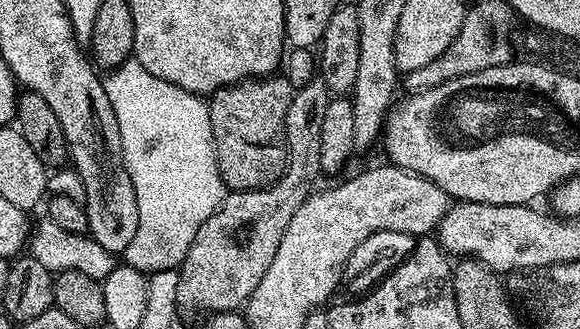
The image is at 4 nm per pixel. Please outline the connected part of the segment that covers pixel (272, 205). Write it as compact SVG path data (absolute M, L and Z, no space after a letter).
M315 76L307 86L297 89L290 98L288 113L285 115L286 168L278 179L266 188L229 191L217 210L208 218L207 222L204 222L204 225L200 226L192 246L189 247L188 254L185 255L184 262L178 268L180 278L177 304L181 311L237 311L255 292L256 286L260 284L260 280L264 278L268 266L272 264L272 259L276 256L276 249L280 246L280 239L284 236L284 230L287 229L288 222L292 220L292 215L310 196L318 176L321 177L321 127L329 99L328 88L319 76Z

